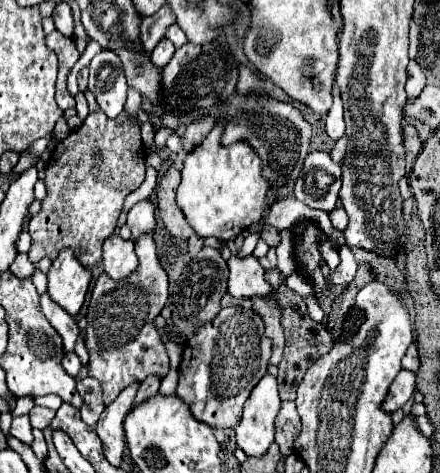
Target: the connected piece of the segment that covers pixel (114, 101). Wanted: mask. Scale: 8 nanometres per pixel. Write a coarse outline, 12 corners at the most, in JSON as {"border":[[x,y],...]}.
{"border":[[100,51],[90,61],[88,91],[100,109],[118,117],[126,77],[118,55]]}

